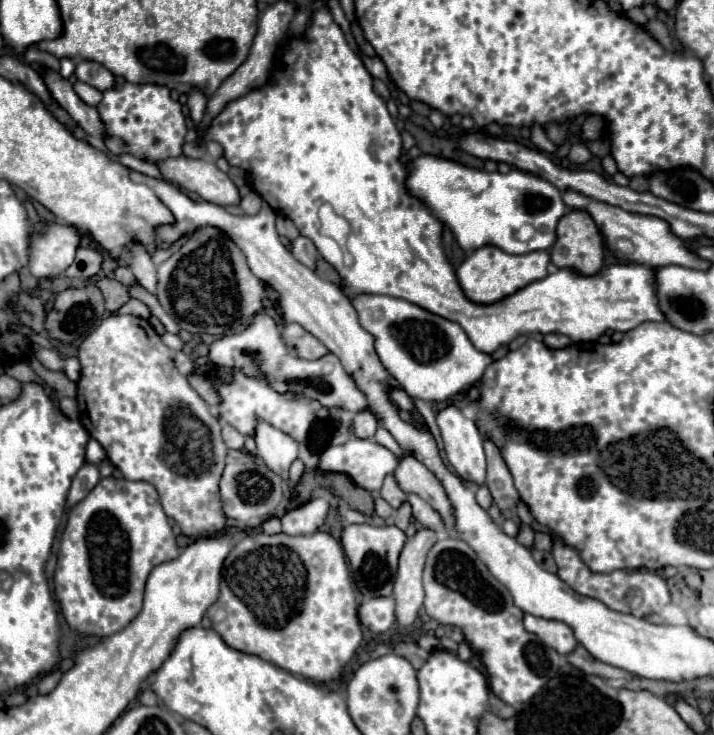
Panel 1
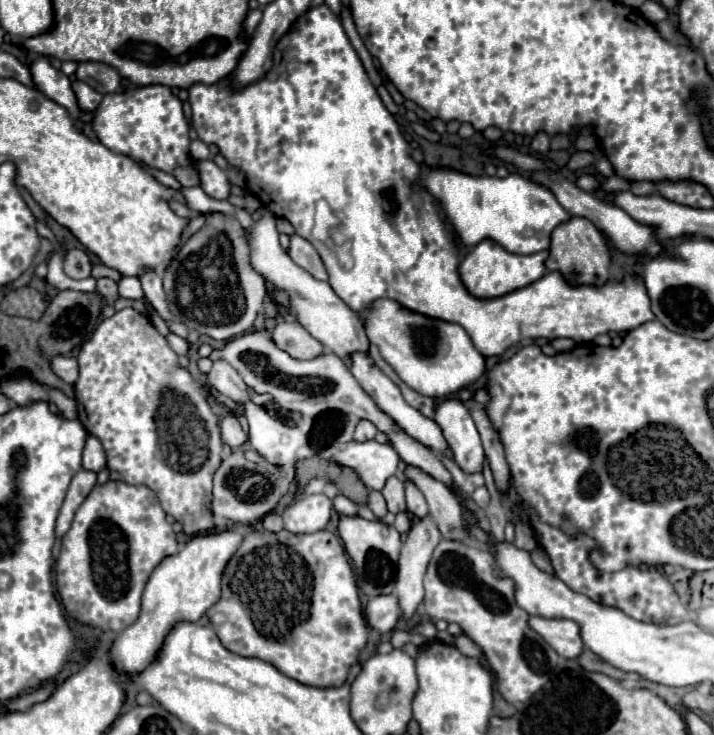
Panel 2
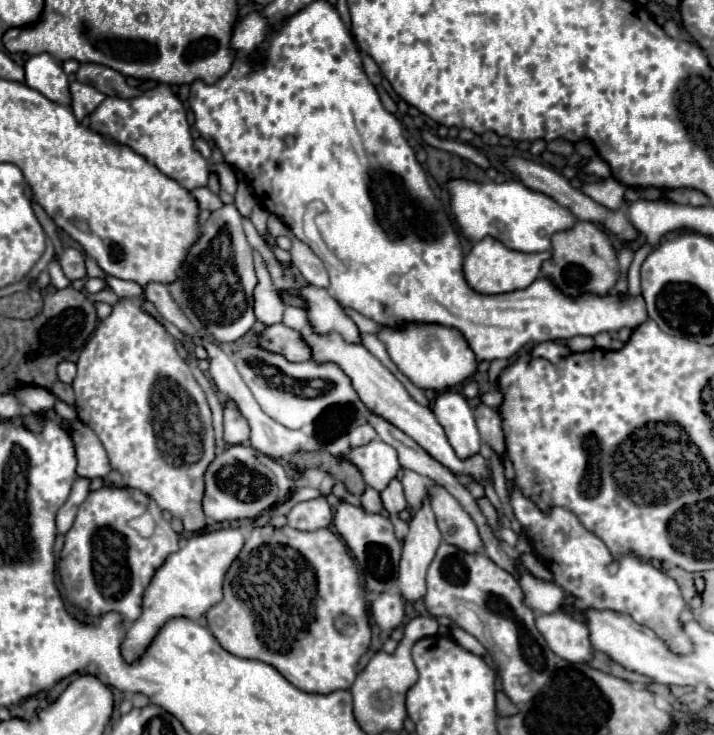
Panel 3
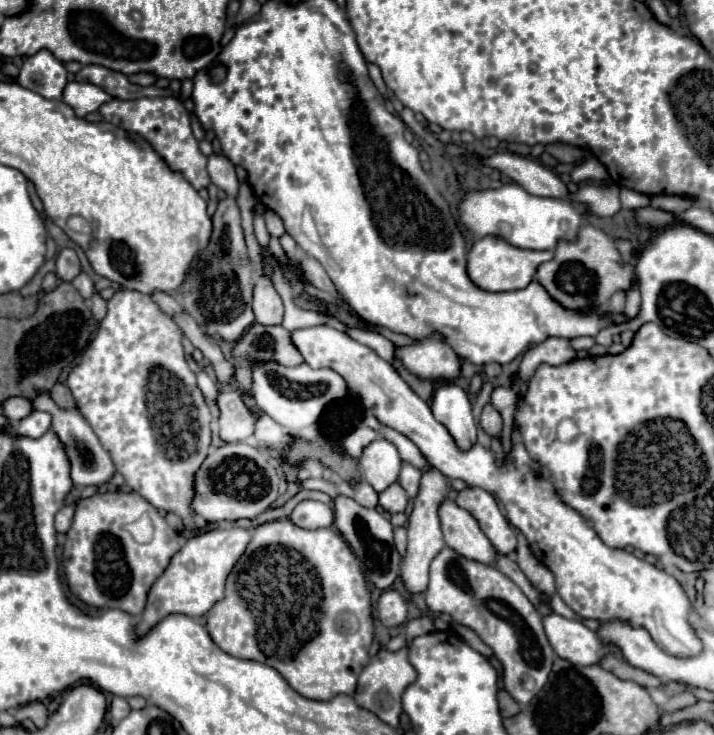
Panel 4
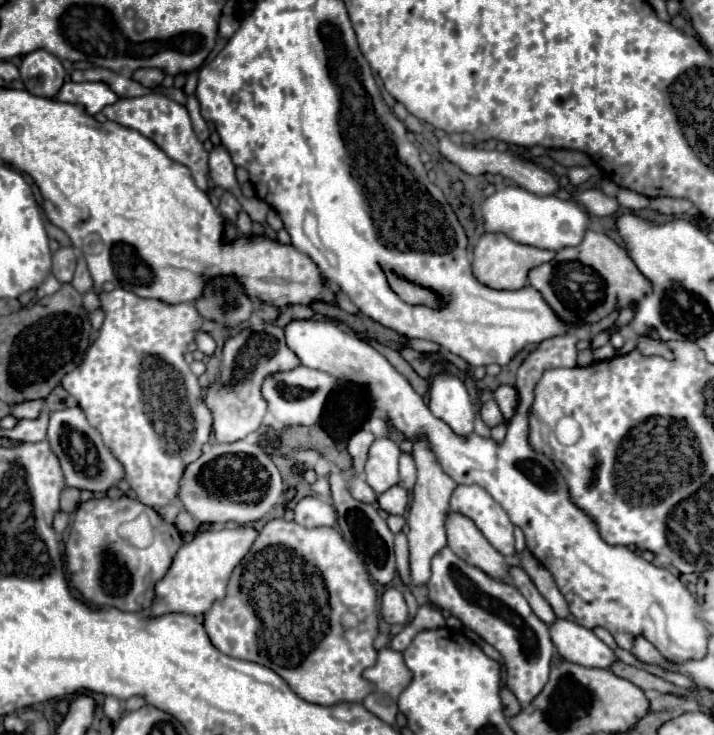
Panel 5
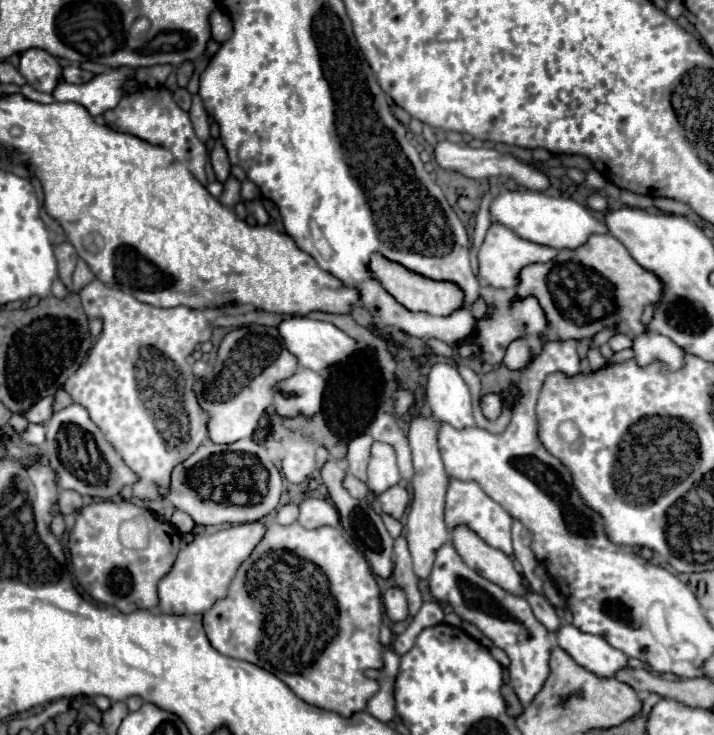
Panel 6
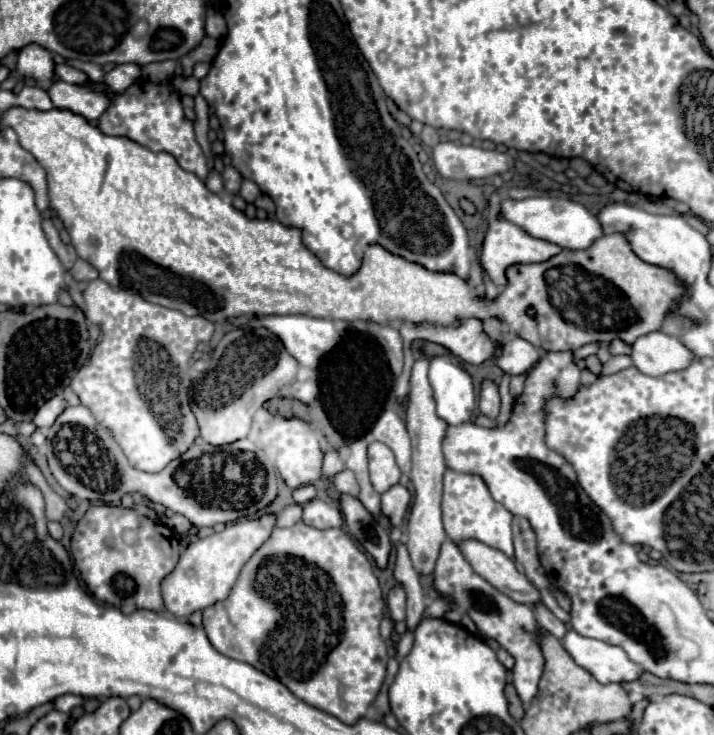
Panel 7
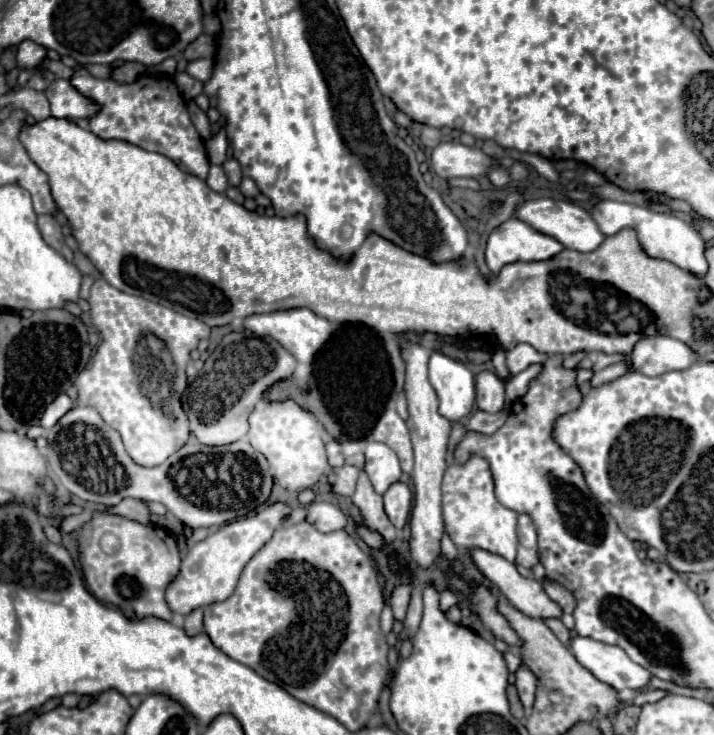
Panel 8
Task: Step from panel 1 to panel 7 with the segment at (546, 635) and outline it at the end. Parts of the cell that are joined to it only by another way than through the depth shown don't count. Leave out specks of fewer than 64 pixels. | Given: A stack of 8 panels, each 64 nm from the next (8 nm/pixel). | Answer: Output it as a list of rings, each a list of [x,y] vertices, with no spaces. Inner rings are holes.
[[[570,630],[562,644],[574,662],[586,668],[602,684],[636,682],[644,674],[644,670],[634,664],[622,648],[606,644],[602,640],[586,638]]]

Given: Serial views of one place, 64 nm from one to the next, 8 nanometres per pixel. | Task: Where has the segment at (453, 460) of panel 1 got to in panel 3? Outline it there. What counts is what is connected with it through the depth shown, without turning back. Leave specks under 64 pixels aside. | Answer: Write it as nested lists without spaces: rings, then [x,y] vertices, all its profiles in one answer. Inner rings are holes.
[[[456,390],[438,392],[432,412],[460,458],[468,458],[480,450],[480,434],[464,394]]]

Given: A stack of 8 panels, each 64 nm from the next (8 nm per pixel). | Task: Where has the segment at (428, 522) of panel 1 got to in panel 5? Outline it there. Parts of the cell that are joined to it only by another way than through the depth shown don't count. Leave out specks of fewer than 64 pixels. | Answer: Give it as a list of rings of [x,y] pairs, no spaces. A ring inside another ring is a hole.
[[[408,452],[400,454],[400,482],[406,488],[412,488],[416,482],[416,466],[414,466],[414,460]]]

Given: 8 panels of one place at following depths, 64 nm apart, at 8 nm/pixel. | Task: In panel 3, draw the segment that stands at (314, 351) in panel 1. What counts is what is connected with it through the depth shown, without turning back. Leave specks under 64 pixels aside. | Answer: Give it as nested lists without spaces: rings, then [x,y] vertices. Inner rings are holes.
[[[272,324],[260,334],[260,338],[254,344],[268,352],[282,354],[288,362],[304,362],[304,360],[310,360],[310,352],[308,348],[304,348],[304,342],[300,340],[300,336],[302,336],[300,332],[284,324]]]

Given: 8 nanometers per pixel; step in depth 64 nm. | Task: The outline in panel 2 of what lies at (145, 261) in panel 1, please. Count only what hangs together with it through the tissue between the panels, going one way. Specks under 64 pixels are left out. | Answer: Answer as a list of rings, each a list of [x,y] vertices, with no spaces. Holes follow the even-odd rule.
[[[152,272],[152,276],[144,276],[142,282],[142,290],[144,290],[144,296],[146,300],[154,306],[154,310],[166,320],[166,322],[172,322],[174,320],[174,314],[170,312],[170,306],[168,306],[168,300],[166,300],[166,292],[162,288],[162,278],[156,276],[156,272]]]

